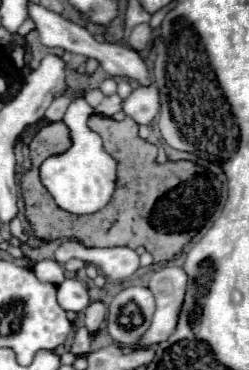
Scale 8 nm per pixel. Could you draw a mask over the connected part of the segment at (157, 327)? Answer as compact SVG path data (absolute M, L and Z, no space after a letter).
M164 266L152 272L150 284L148 284L148 288L152 290L156 298L156 312L154 312L152 324L134 346L122 348L124 354L168 340L168 336L176 330L176 324L178 324L178 314L182 310L186 282L188 282L188 276L178 266Z

